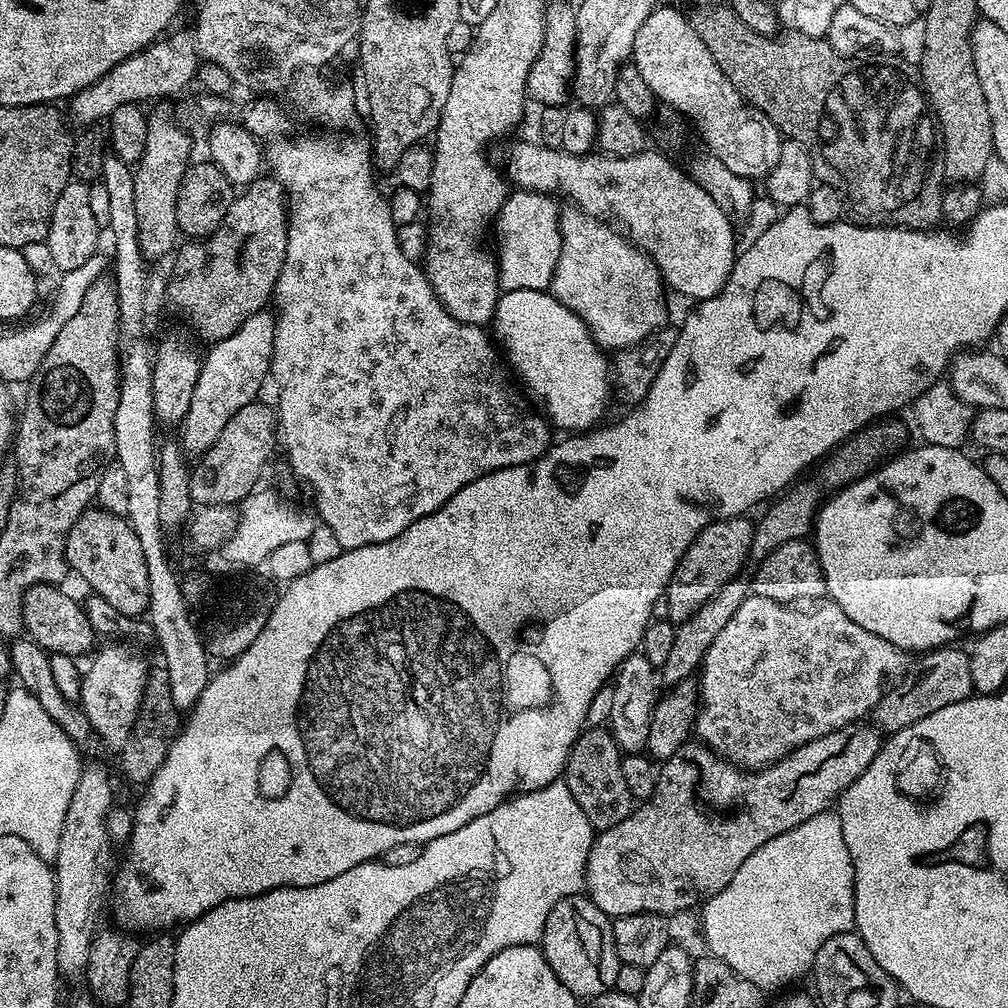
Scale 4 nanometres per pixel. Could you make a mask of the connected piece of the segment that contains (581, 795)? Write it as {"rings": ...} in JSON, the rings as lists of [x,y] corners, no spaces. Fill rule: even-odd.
{"rings":[[[585,727],[568,755],[568,765],[562,773],[563,783],[567,784],[570,794],[574,794],[574,802],[582,806],[582,814],[586,814],[593,829],[603,830],[622,822],[632,815],[634,799],[622,774],[621,745],[616,743],[607,727]]]}

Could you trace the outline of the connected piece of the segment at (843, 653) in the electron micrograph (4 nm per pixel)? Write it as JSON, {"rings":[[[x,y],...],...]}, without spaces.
{"rings":[[[749,594],[742,602],[742,606],[738,606],[734,618],[730,618],[730,622],[726,622],[726,626],[722,626],[722,630],[718,634],[718,638],[714,638],[710,650],[706,650],[704,663],[698,672],[700,702],[696,713],[694,732],[699,743],[711,748],[717,756],[724,757],[729,764],[739,764],[744,770],[767,768],[770,764],[777,764],[781,758],[787,756],[795,748],[806,746],[806,742],[814,742],[814,738],[822,738],[826,734],[837,732],[839,728],[847,728],[849,724],[863,721],[864,715],[867,712],[869,715],[875,709],[877,702],[886,691],[884,676],[888,682],[892,682],[903,677],[909,671],[909,653],[886,642],[886,638],[878,638],[878,634],[870,634],[870,630],[862,630],[862,626],[858,626],[858,622],[851,620],[837,604],[820,602],[813,607],[816,608],[813,612],[807,612],[804,608],[807,607],[785,606],[770,598]]]}

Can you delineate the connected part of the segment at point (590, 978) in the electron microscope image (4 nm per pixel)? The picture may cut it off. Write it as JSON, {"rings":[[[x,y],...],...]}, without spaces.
{"rings":[[[587,895],[567,896],[552,907],[538,947],[544,953],[546,962],[550,962],[550,970],[558,974],[562,986],[566,986],[577,998],[591,998],[615,989],[621,963],[612,933],[612,920],[605,912],[598,910]]]}

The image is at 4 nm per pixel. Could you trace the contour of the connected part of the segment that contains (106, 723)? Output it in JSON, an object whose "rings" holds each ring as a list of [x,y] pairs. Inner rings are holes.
{"rings":[[[104,648],[98,652],[91,657],[92,665],[83,669],[78,703],[90,722],[95,739],[119,750],[124,747],[136,721],[150,668],[144,665],[142,657],[135,656],[128,648]]]}

